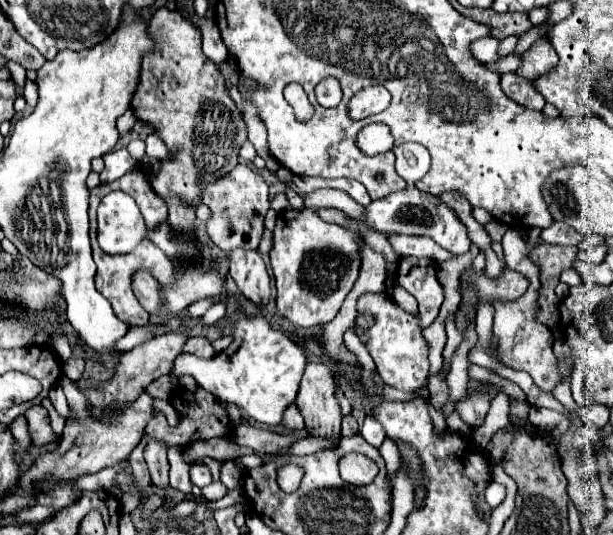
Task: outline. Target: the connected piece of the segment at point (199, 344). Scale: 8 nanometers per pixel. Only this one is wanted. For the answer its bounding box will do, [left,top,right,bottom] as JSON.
[182,336,214,358]

